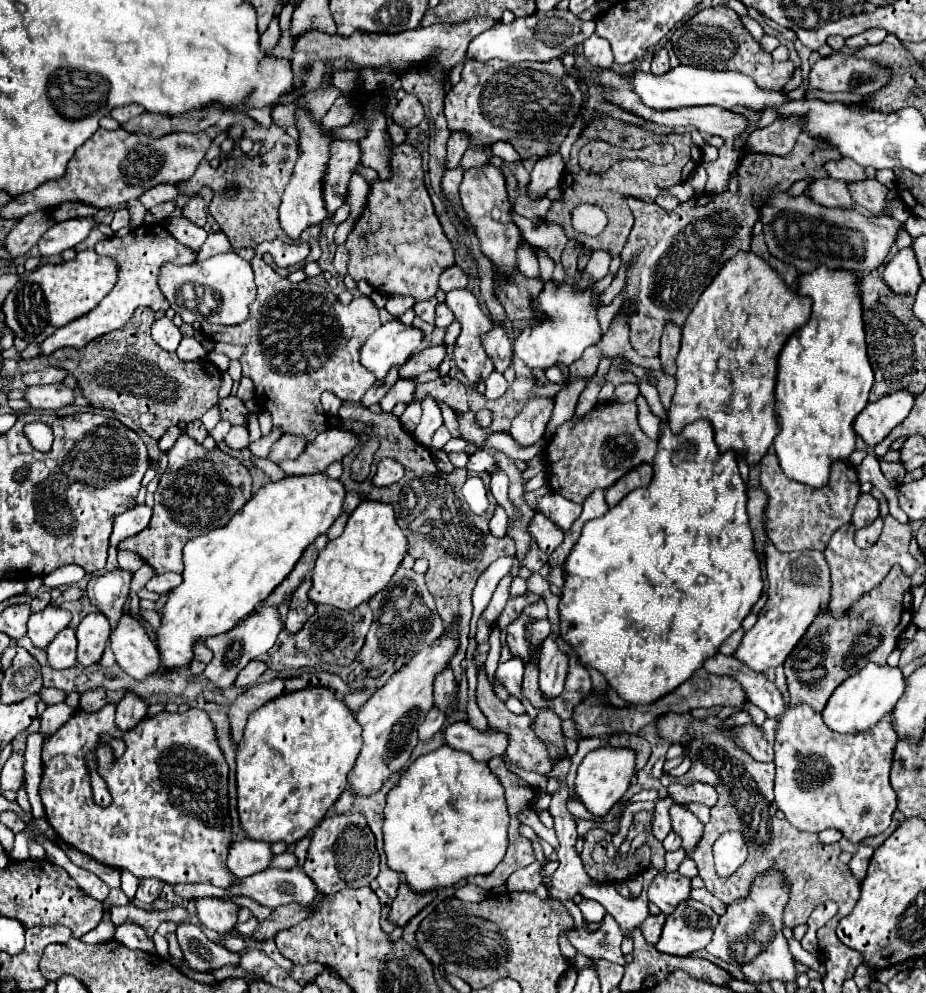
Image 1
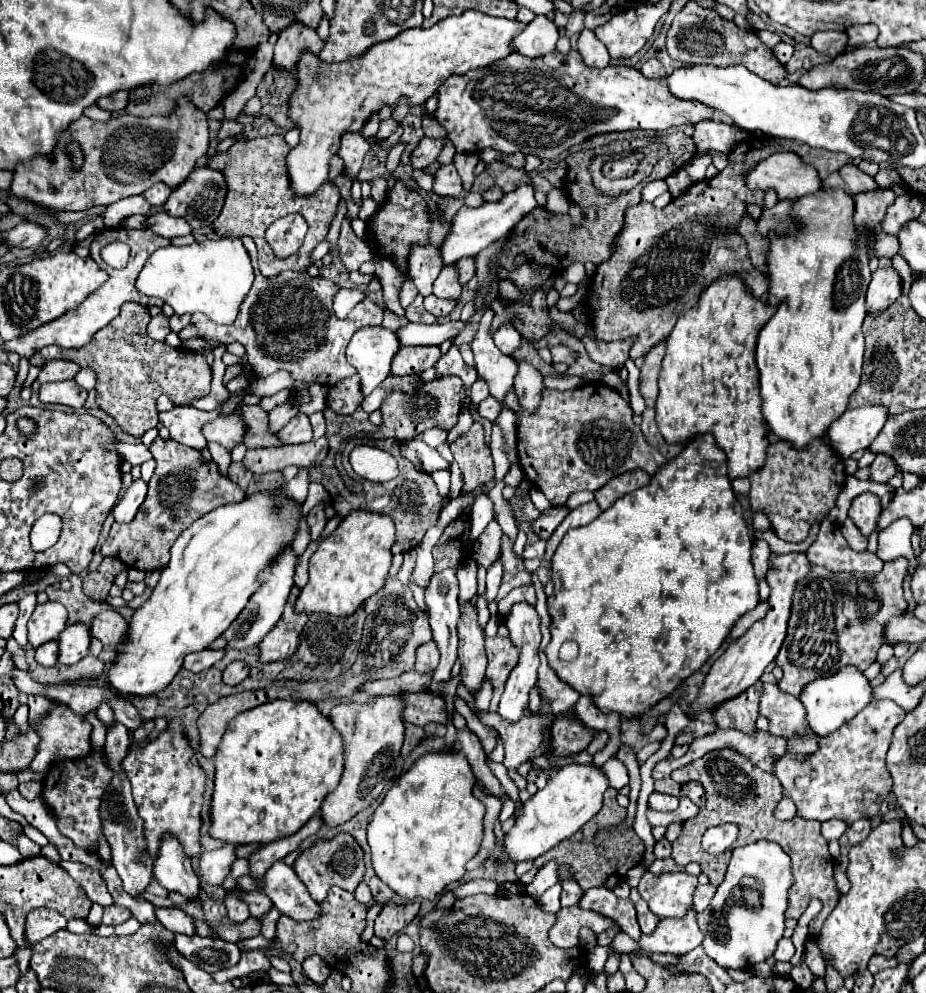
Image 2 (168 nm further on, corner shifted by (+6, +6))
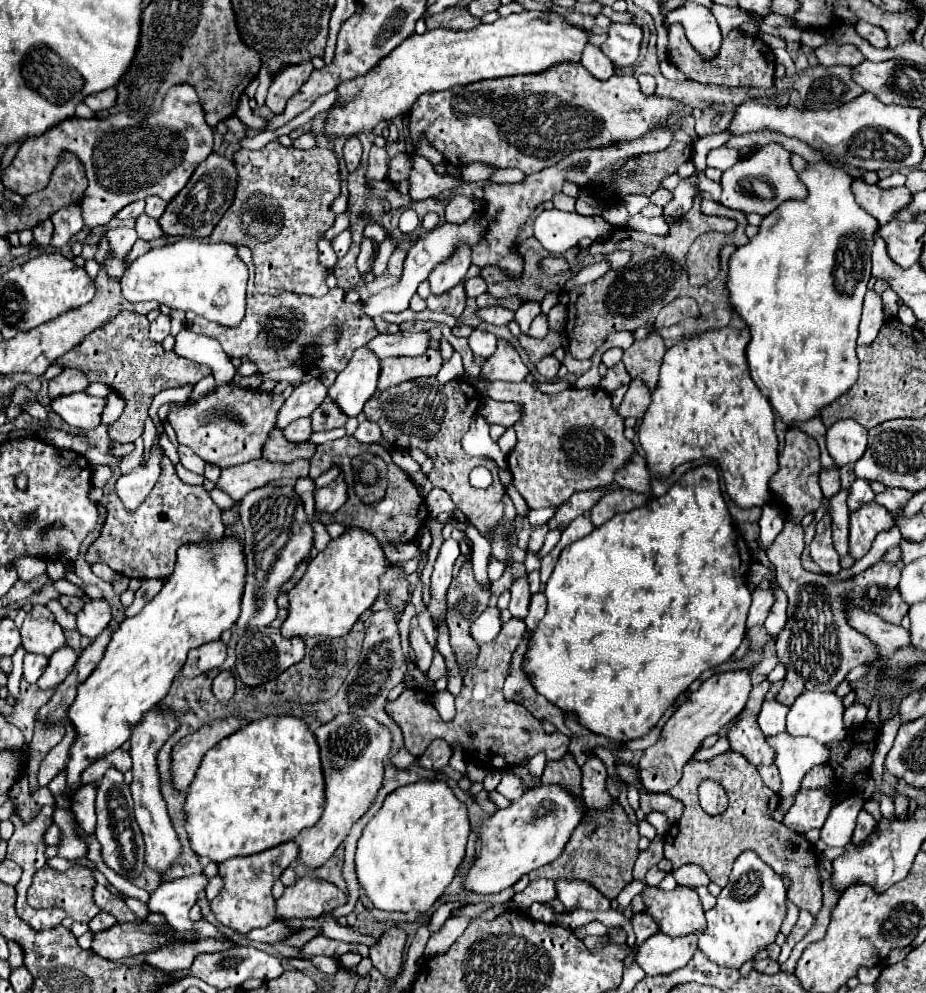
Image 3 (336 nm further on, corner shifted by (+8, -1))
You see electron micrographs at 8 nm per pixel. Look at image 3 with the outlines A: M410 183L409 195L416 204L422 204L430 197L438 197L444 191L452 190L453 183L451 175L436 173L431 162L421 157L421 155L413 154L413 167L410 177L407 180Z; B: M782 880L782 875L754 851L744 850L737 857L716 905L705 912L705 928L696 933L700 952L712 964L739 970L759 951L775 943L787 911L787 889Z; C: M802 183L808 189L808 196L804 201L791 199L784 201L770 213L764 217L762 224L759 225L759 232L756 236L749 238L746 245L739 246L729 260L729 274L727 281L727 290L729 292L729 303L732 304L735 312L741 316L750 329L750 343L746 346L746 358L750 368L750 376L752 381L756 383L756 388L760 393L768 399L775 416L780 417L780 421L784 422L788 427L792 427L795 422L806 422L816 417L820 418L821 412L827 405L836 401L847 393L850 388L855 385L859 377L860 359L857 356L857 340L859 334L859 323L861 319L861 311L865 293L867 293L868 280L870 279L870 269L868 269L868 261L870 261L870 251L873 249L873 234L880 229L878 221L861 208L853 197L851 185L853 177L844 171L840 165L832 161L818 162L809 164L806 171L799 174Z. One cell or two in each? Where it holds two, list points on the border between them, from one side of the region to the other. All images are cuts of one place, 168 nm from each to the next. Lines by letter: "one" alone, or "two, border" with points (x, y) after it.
A: one
B: one
C: one

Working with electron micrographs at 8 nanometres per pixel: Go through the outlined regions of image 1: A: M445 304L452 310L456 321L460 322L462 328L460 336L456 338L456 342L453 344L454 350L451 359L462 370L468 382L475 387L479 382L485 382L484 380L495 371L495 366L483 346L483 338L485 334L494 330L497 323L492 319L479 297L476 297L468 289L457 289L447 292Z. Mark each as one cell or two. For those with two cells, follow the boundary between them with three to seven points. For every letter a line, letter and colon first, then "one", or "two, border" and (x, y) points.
A: one

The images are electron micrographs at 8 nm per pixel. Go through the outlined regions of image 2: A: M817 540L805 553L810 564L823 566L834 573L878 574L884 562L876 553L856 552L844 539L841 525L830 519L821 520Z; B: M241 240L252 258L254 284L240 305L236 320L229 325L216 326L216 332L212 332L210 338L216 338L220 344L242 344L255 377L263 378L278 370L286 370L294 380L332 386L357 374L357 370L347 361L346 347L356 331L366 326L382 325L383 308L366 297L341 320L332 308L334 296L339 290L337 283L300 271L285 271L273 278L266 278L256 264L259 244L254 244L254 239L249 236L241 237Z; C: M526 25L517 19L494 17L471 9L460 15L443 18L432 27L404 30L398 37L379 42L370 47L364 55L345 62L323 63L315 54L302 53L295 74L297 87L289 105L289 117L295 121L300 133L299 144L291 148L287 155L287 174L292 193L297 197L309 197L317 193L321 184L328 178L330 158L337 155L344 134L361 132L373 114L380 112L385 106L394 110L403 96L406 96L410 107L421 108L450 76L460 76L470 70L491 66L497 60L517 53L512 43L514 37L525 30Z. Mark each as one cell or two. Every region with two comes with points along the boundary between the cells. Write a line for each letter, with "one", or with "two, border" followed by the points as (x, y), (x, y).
A: one
B: one
C: one

